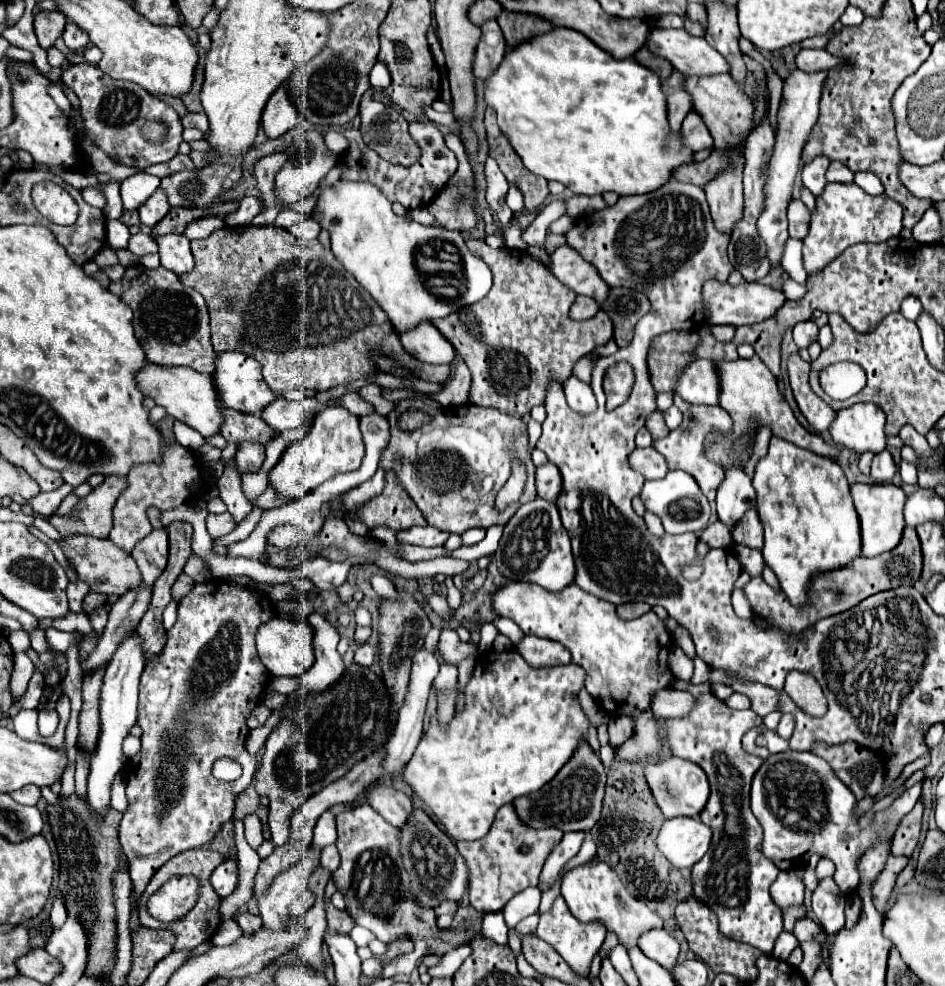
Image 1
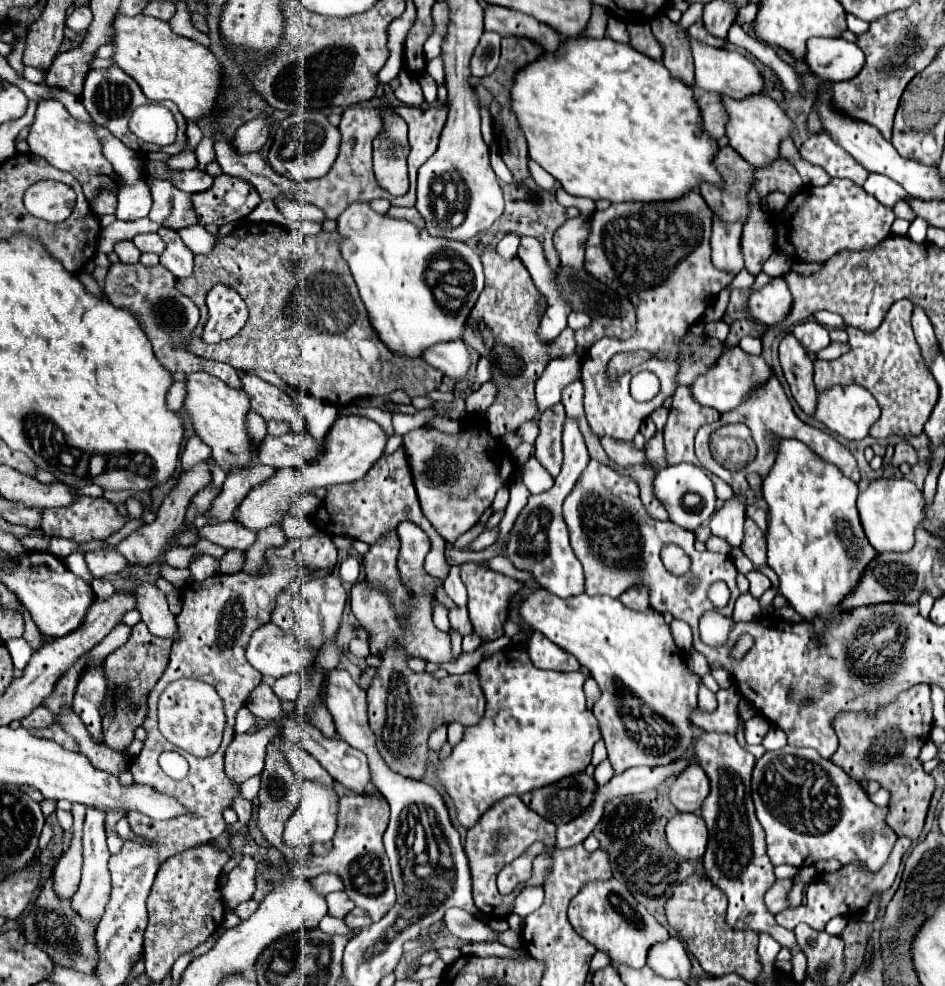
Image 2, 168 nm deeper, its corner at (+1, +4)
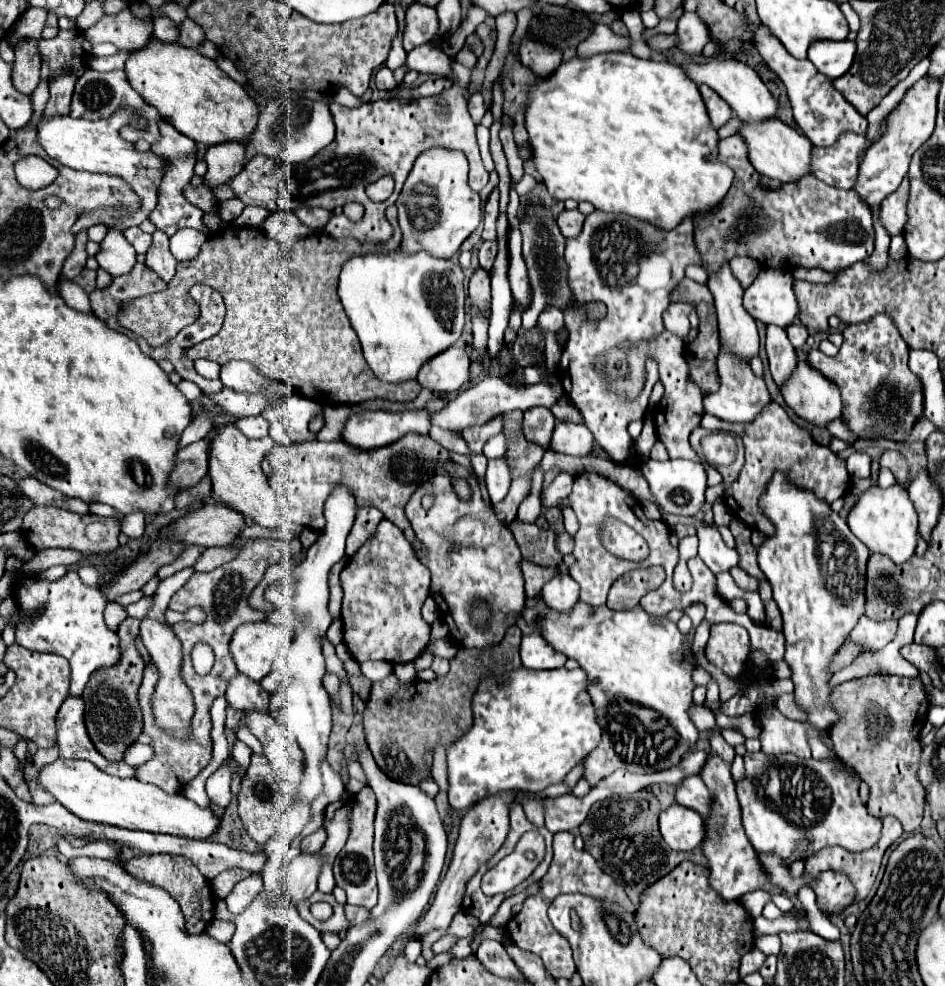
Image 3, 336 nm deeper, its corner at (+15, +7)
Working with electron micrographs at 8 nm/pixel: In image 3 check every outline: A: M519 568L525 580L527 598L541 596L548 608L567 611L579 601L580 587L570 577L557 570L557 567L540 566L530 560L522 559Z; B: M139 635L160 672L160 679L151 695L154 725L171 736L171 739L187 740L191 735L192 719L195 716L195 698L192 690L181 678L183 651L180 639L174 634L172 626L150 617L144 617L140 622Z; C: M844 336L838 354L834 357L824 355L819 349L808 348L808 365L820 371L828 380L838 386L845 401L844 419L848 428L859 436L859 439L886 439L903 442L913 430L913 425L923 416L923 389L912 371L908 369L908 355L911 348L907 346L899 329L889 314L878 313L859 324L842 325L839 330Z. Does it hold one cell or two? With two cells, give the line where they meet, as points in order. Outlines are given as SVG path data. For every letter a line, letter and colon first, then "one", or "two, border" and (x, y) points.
A: two, border (557, 570), (541, 587), (540, 595)
B: one
C: one

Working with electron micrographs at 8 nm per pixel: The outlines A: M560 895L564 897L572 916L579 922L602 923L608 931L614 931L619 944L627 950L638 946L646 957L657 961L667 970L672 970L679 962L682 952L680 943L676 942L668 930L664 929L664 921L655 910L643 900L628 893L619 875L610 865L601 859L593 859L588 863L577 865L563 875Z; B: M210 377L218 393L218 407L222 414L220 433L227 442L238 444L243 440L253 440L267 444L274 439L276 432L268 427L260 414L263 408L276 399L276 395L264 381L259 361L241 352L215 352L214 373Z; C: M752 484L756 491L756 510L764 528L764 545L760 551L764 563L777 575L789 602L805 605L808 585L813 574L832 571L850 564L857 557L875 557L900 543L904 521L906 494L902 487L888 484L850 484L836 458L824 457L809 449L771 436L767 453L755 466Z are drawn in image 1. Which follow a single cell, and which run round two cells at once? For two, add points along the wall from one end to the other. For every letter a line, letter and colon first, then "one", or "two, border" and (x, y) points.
A: two, border (663, 928), (656, 927), (646, 930), (637, 939), (638, 945)
B: two, border (219, 401), (237, 411), (249, 412), (259, 416)
C: two, border (850, 484), (849, 493), (859, 523), (859, 549), (861, 555)

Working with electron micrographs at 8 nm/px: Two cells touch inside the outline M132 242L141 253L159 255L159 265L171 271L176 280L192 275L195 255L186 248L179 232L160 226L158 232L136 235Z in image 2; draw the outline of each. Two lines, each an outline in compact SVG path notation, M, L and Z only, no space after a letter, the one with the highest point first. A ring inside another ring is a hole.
M160 226L157 233L166 242L166 248L159 256L159 265L171 271L176 280L190 277L195 255L186 248L179 232Z
M157 232L136 235L136 237L132 238L132 242L134 242L134 245L136 245L136 248L138 248L141 253L150 252L160 256L166 248L166 242L162 240Z

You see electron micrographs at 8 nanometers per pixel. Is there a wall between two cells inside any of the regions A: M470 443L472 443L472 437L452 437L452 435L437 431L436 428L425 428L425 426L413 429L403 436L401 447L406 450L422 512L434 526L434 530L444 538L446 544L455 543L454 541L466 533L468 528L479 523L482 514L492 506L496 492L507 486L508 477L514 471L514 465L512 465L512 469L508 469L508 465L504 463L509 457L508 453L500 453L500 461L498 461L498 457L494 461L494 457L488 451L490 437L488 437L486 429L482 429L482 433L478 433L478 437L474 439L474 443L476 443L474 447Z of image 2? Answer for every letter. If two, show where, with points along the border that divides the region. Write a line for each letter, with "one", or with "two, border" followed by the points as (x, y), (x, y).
A: one

